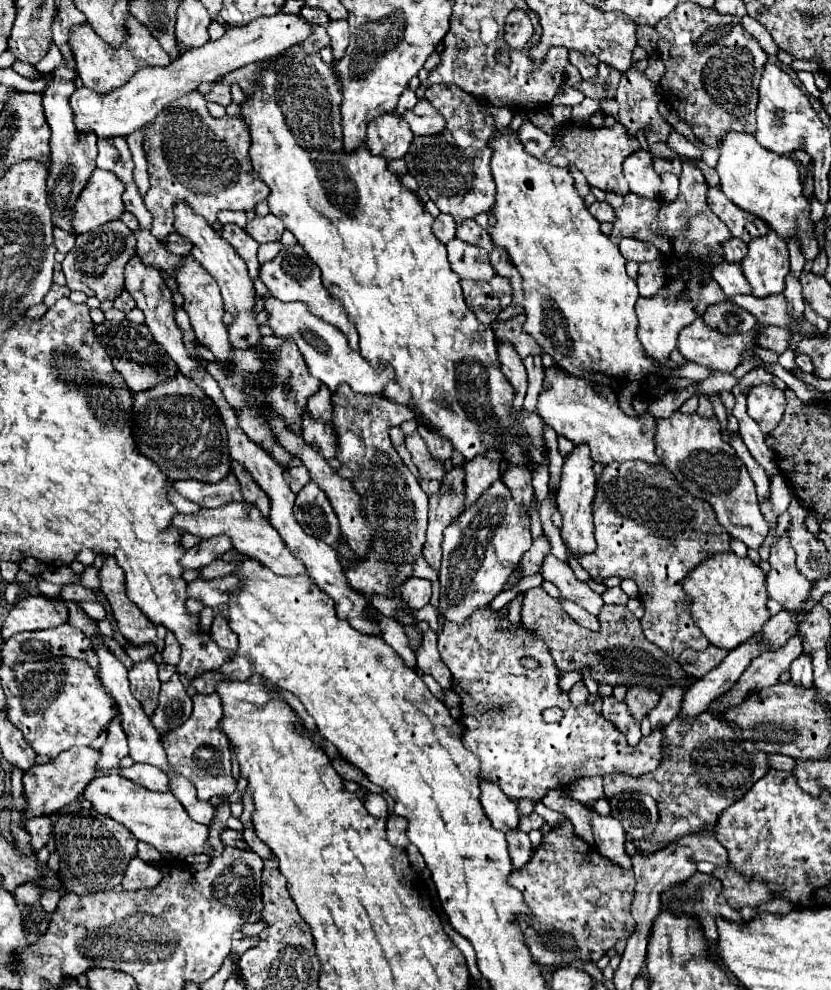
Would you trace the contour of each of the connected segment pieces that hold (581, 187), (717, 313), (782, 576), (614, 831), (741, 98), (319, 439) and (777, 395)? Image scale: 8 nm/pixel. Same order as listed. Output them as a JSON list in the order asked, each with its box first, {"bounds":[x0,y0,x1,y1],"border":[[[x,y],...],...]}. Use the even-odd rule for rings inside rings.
[{"bounds":[570,166,590,198],"border":[[[570,166],[570,172],[572,172],[572,178],[574,178],[574,184],[576,184],[576,190],[578,190],[578,194],[584,198],[588,192],[590,192],[590,186],[588,186],[588,182],[586,182],[586,178],[574,168],[574,166]]]},{"bounds":[702,300,756,334],"border":[[[730,300],[708,306],[702,318],[708,328],[718,330],[722,334],[742,334],[752,330],[756,324],[756,318],[748,310],[732,304]]]},{"bounds":[766,534,812,616],"border":[[[782,534],[770,548],[770,572],[766,574],[766,590],[770,598],[784,606],[786,612],[798,616],[810,600],[812,582],[808,582],[794,566],[794,550],[788,544],[788,534]]]},{"bounds":[590,808,630,868],"border":[[[590,808],[590,826],[594,832],[594,844],[600,854],[614,858],[618,866],[630,868],[630,856],[624,850],[624,828],[614,816],[602,816]]]},{"bounds":[654,2,768,148],"border":[[[684,2],[654,28],[658,32],[658,58],[666,66],[666,74],[660,80],[660,96],[692,126],[694,136],[706,146],[716,148],[724,130],[754,134],[758,82],[768,56],[742,28],[740,18],[724,16],[716,8]]]},{"bounds":[302,412,336,460],"border":[[[304,412],[302,430],[304,430],[304,442],[312,448],[318,448],[326,460],[336,456],[336,434],[330,424],[316,422],[314,418],[308,418],[308,412]]]},{"bounds":[748,384,786,434],"border":[[[760,384],[748,394],[748,414],[758,422],[764,434],[772,432],[784,416],[786,398],[774,384]]]}]

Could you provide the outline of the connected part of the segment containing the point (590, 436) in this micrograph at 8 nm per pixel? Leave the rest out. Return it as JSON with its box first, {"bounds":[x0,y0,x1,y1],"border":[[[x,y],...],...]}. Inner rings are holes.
{"bounds":[538,366,660,464],"border":[[[558,366],[544,368],[546,388],[538,396],[538,414],[542,420],[556,430],[556,434],[566,436],[576,446],[588,444],[592,458],[600,464],[644,460],[648,464],[658,464],[660,458],[654,454],[654,434],[656,422],[650,414],[642,418],[630,418],[618,408],[616,392],[610,386],[590,382],[586,378],[570,376]]]}

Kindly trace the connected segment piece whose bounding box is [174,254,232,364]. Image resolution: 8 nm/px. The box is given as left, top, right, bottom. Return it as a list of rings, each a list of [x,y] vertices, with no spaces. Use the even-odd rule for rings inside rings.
[[[182,256],[180,264],[174,268],[174,278],[176,278],[176,284],[178,284],[178,292],[184,296],[184,304],[182,308],[188,312],[190,316],[190,324],[196,332],[196,338],[200,344],[208,346],[216,360],[222,362],[222,364],[228,364],[230,360],[230,342],[228,342],[228,330],[222,322],[222,314],[224,314],[224,304],[222,304],[222,298],[220,298],[220,290],[214,282],[214,278],[202,268],[198,266],[198,262],[194,262],[188,256]]]

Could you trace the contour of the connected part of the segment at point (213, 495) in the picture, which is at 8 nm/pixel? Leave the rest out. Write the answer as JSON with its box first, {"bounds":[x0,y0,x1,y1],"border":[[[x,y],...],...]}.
{"bounds":[174,474,242,508],"border":[[[230,474],[230,478],[224,478],[224,482],[218,482],[212,486],[204,482],[176,482],[174,490],[186,500],[198,504],[200,508],[218,508],[226,502],[242,500],[240,482],[234,474]]]}

